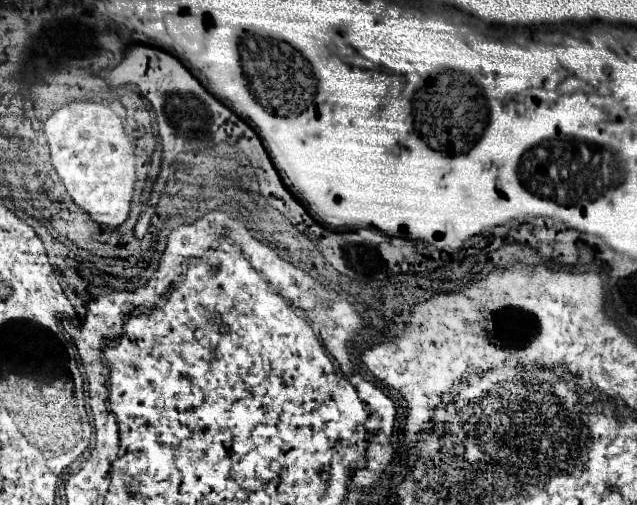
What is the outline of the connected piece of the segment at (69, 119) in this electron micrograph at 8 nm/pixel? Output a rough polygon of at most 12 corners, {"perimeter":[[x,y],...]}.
{"perimeter":[[74,101],[44,123],[72,201],[114,231],[136,155],[122,119]]}

